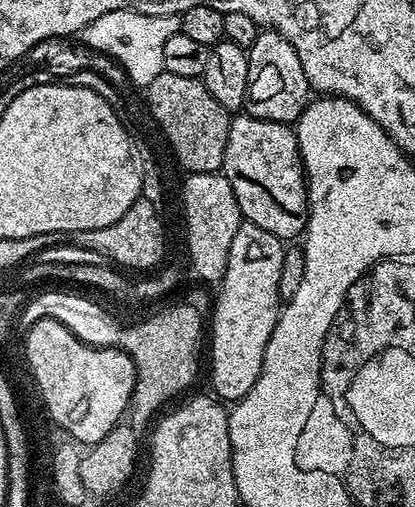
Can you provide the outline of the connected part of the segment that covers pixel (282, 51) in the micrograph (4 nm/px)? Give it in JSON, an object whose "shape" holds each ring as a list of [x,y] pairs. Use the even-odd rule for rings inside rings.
{"shape":[[[264,29],[257,32],[254,45],[248,50],[245,112],[255,119],[293,124],[310,101],[310,88],[298,55],[288,39],[278,32]]]}

